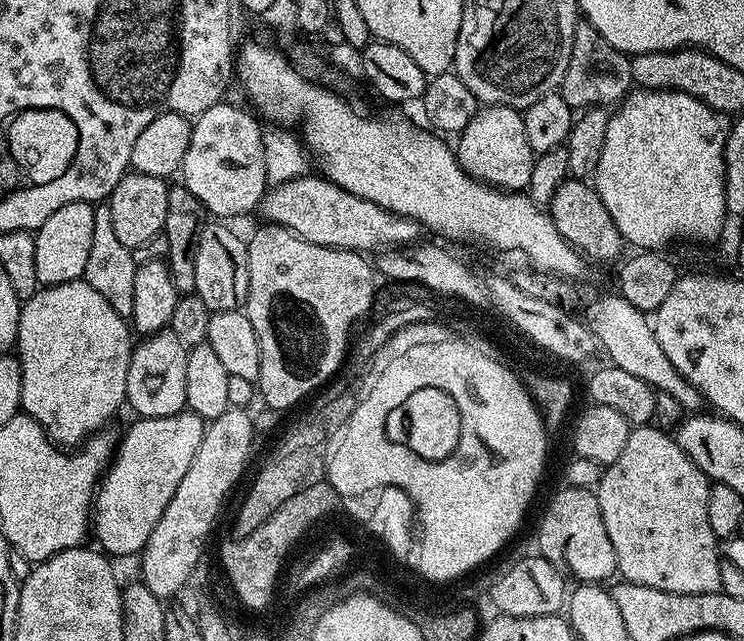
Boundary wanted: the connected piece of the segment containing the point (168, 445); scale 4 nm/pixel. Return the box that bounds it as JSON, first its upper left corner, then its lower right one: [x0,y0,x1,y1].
[90,410,206,557]

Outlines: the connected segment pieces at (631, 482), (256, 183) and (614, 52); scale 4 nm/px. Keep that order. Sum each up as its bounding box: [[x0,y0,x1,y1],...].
[[595,426,721,594],[179,102,269,218],[558,23,633,110]]

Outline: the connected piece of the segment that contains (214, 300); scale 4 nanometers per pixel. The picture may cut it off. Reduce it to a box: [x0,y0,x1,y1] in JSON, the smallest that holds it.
[194,222,250,312]

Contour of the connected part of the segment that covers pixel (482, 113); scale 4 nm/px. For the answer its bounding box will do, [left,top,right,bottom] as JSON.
[454,104,534,192]

